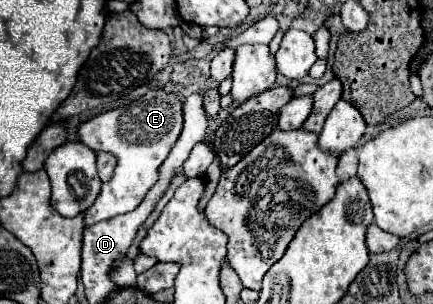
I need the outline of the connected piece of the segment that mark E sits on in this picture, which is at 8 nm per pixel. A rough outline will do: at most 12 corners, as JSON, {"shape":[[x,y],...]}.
{"shape":[[161,88],[79,128],[115,174],[85,224],[131,212],[183,128],[183,100]]}

